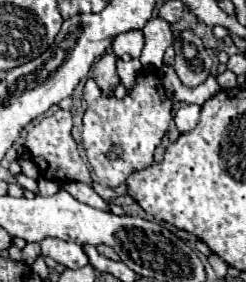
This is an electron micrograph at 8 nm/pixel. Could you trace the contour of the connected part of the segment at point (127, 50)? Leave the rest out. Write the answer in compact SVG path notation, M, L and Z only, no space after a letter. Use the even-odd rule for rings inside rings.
M130 30L126 34L120 34L118 38L114 38L114 54L128 62L132 58L140 58L142 54L142 48L144 48L144 36L142 36L142 30Z

